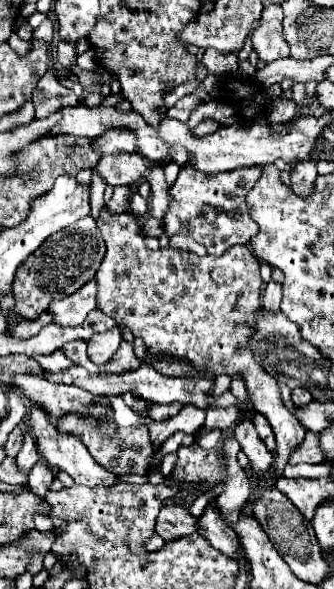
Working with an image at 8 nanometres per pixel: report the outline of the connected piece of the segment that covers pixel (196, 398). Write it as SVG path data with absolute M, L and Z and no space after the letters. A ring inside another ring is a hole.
M142 365L136 371L128 371L128 373L88 373L82 367L74 367L74 369L66 369L66 373L46 373L46 379L54 381L54 383L70 383L76 387L82 387L84 391L90 391L92 395L122 395L122 393L134 393L146 401L154 401L154 403L182 403L182 405L194 405L198 409L206 409L208 405L218 405L218 407L228 407L228 405L240 405L238 399L226 391L220 397L206 397L206 391L210 389L212 381L208 379L200 379L200 381L190 381L190 379L178 379L178 377L166 377L162 373L158 373L154 367Z

